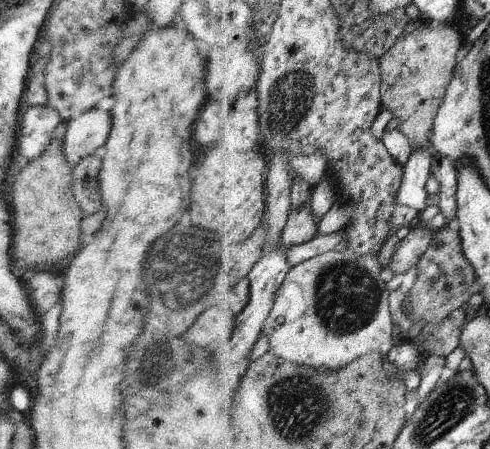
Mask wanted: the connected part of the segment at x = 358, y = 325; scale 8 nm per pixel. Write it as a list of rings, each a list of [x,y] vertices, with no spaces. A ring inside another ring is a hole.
[[[348,248],[328,251],[292,268],[264,329],[264,333],[270,336],[272,353],[300,366],[326,370],[345,369],[374,350],[380,349],[388,354],[395,347],[392,336],[394,318],[390,307],[390,290],[387,288],[389,275],[382,264],[379,256],[362,256]]]

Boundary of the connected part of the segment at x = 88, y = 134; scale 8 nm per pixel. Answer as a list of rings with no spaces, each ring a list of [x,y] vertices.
[[[96,108],[68,122],[63,152],[72,170],[86,157],[95,154],[107,142],[111,132],[110,112]]]

